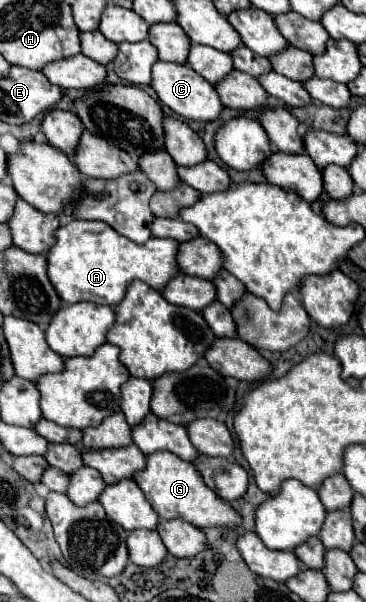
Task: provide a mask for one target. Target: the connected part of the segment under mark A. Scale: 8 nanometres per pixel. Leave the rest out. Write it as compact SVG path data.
M81 219L61 225L53 235L55 243L47 251L47 277L63 303L93 301L115 307L115 303L125 297L125 289L131 281L139 279L159 291L179 271L175 261L179 243L175 239L151 237L145 245L139 245L115 233L115 229L103 221Z

